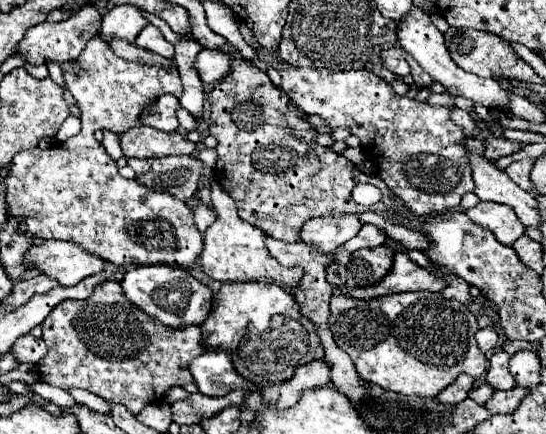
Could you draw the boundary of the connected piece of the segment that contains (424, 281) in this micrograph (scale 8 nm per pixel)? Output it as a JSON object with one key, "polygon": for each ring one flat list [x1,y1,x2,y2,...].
{"polygon":[[403,251,403,253,395,255,393,269,375,287,339,289,339,291,349,293,351,297,381,297,381,295,401,293,401,291,443,291,445,287,447,287,447,283,445,283,443,273,431,273,427,267,419,267]]}

